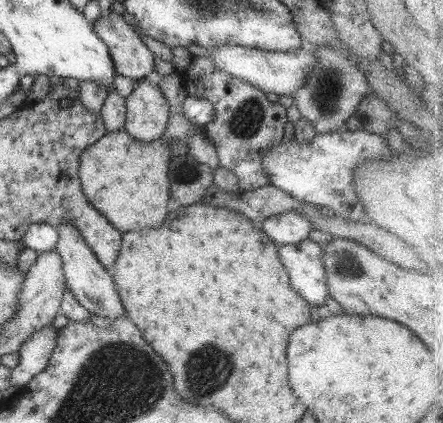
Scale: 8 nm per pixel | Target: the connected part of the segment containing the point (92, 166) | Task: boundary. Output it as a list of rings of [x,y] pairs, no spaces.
[[[124,128],[107,132],[80,155],[79,177],[84,197],[122,234],[159,228],[169,214],[166,210],[171,199],[168,164],[172,156],[162,138],[144,142],[131,137]]]

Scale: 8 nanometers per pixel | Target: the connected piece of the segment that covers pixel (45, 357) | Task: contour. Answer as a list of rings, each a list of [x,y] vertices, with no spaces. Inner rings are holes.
[[[50,324],[32,335],[20,348],[20,360],[18,366],[12,369],[10,386],[21,388],[48,367],[55,348],[57,330],[54,324]]]

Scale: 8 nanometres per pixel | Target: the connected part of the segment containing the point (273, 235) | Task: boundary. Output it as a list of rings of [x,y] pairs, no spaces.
[[[284,212],[268,218],[264,223],[263,232],[278,246],[296,245],[309,239],[313,225],[305,214]]]

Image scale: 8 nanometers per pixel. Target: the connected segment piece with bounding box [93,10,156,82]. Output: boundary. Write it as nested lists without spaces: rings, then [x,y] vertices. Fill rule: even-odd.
[[[104,11],[96,18],[93,28],[108,45],[116,74],[137,82],[156,70],[153,53],[142,41],[141,32],[126,23],[122,15]]]

